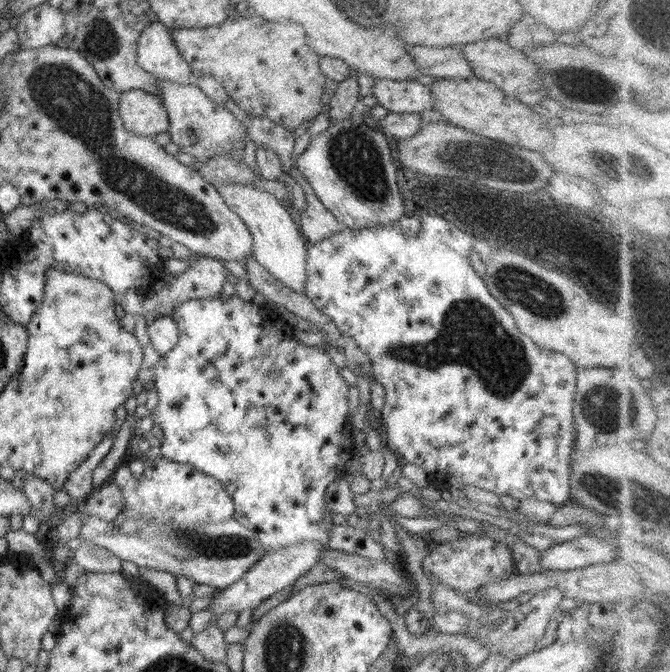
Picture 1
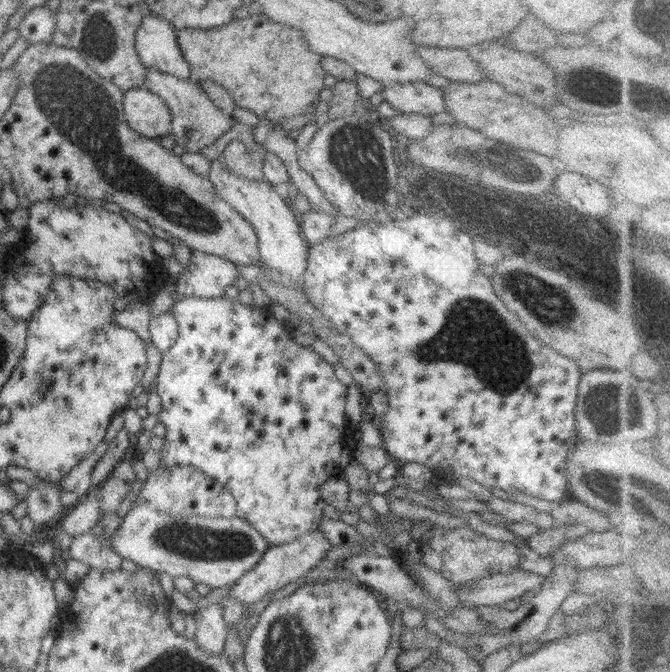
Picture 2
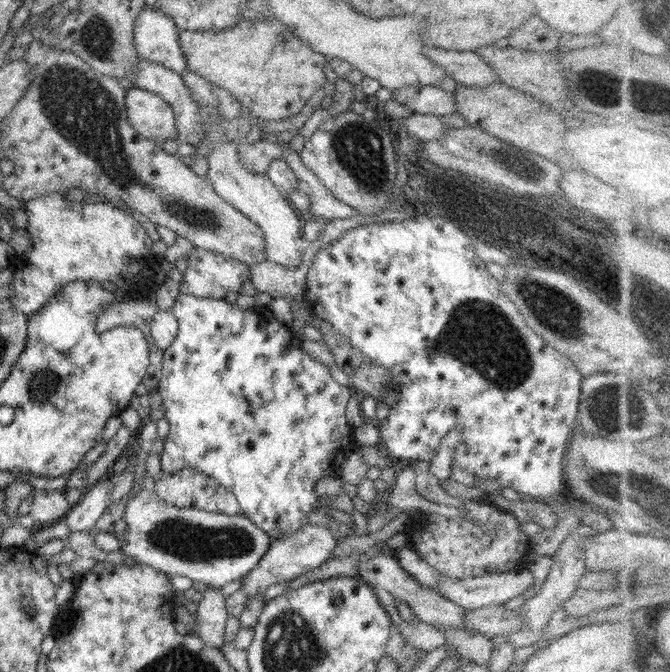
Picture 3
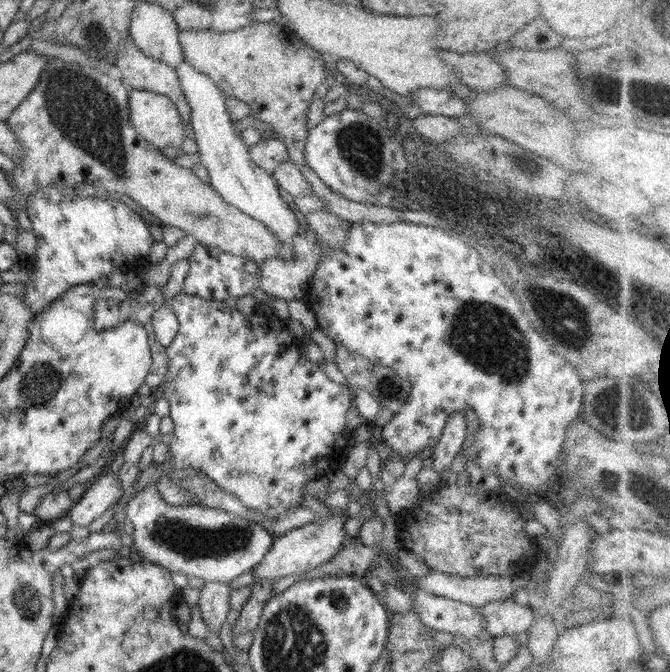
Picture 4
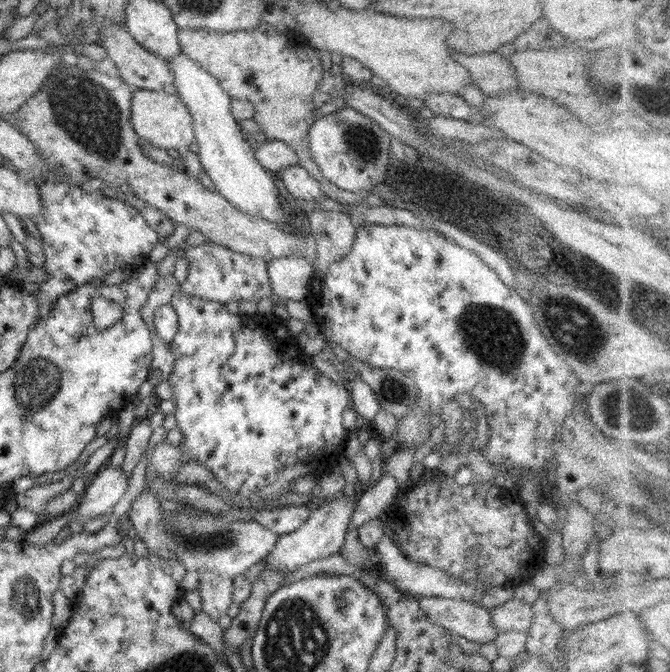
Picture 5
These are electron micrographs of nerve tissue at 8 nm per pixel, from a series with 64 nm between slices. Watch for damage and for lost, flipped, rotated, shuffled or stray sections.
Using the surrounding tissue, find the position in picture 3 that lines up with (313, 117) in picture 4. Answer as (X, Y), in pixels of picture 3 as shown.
(313, 117)

